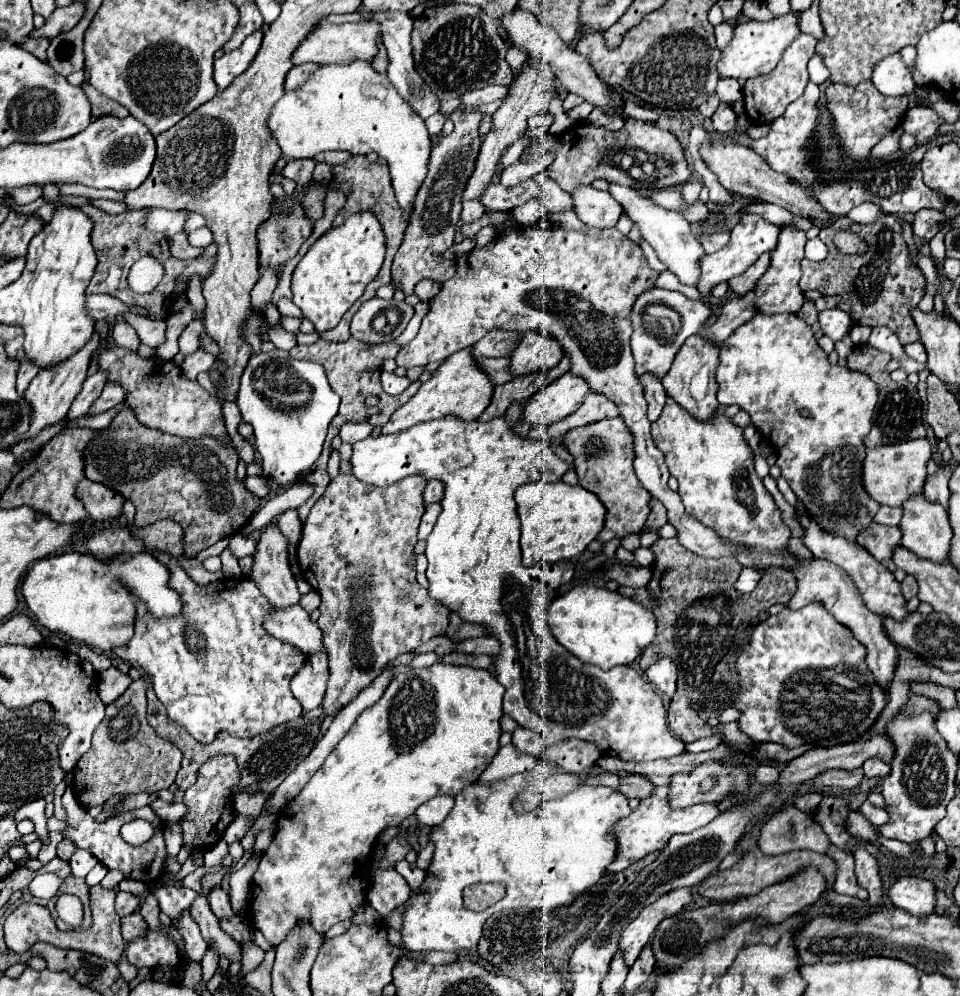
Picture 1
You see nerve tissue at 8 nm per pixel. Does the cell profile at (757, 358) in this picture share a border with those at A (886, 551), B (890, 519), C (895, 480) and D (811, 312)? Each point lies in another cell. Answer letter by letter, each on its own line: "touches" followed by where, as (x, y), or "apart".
A: touches (863, 531)
B: touches (875, 512)
C: touches (864, 484)
D: touches (803, 321)

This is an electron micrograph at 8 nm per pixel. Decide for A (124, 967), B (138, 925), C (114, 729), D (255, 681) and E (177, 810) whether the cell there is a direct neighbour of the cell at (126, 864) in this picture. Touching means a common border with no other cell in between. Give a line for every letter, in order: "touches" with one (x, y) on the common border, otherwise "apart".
A: apart
B: apart
C: touches (78, 799)
D: apart
E: touches (158, 815)

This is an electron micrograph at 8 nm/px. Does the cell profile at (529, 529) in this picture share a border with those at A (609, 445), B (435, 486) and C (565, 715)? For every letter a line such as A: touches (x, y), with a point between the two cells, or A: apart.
A: touches (602, 505)
B: apart
C: touches (519, 526)

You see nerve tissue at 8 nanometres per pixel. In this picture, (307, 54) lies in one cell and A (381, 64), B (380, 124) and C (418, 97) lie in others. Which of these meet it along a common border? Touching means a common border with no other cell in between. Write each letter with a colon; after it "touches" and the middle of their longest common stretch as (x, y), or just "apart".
A: touches (378, 51)
B: touches (345, 63)
C: touches (380, 25)

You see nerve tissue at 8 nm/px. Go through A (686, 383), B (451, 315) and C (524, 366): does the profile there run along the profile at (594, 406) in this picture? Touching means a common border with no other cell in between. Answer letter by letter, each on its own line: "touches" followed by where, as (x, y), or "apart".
A: apart
B: touches (607, 398)
C: apart

